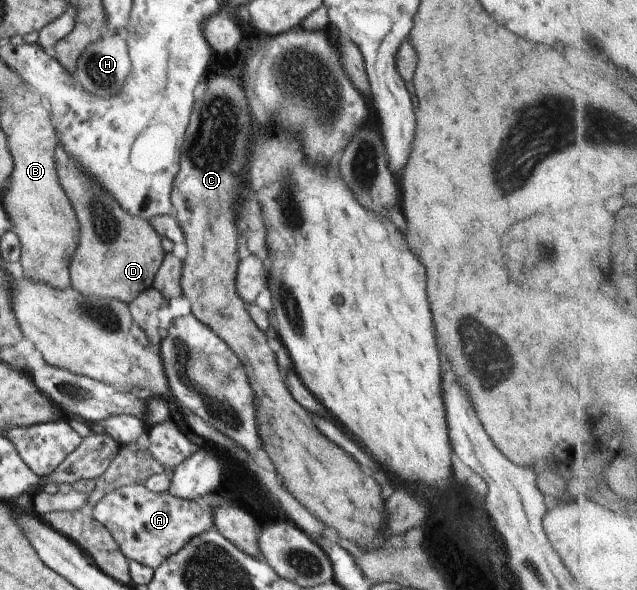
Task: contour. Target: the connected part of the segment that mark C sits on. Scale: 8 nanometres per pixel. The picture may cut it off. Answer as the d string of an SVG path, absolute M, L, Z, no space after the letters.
M214 76L208 82L208 90L200 102L194 104L192 118L188 124L186 138L180 150L179 171L171 190L171 201L174 215L180 223L185 236L188 252L183 261L181 287L183 295L191 304L192 314L205 324L238 356L242 366L246 368L250 386L254 390L256 414L258 414L258 434L262 440L262 448L266 451L275 466L288 492L302 502L306 510L310 510L324 526L336 530L342 540L348 540L364 550L378 548L374 540L382 538L382 526L386 526L386 504L382 498L382 490L376 480L360 470L360 466L334 442L330 442L314 424L310 413L292 398L284 374L280 372L276 355L267 341L266 331L260 330L248 312L247 303L236 292L236 242L238 230L234 224L232 200L236 198L238 176L246 156L246 144L250 140L250 108L252 106L244 98L244 88L238 80L226 76Z

